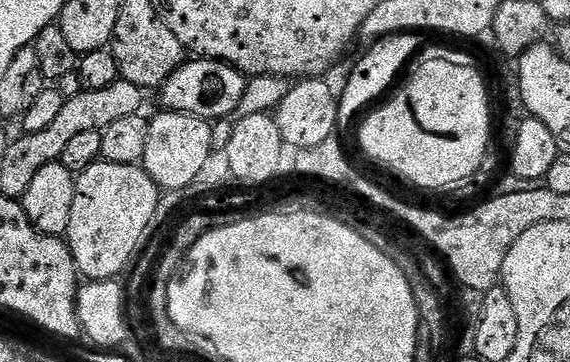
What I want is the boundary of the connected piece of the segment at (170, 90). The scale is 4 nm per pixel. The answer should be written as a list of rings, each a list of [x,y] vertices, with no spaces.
[[[187,59],[160,85],[157,96],[164,110],[172,113],[188,113],[202,121],[212,122],[230,118],[231,113],[241,102],[248,78],[240,69],[226,65],[224,61],[210,59]]]

